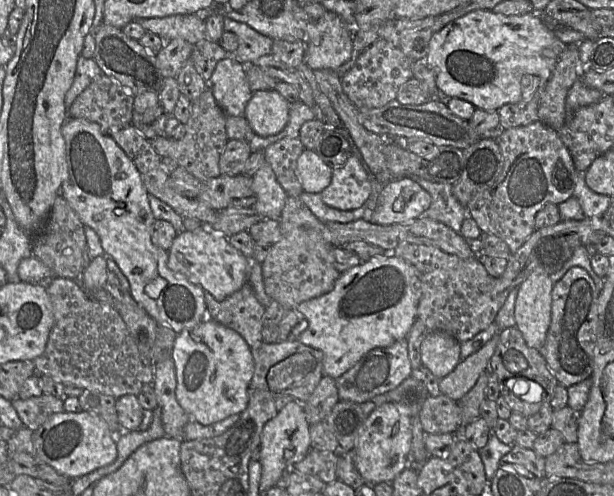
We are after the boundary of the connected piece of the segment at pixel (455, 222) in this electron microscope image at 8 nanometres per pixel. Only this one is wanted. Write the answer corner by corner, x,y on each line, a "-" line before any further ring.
413,177
413,179
431,196
431,205
424,216
441,222
456,233
460,233
463,221
470,216
455,197
453,185
435,183
419,177

